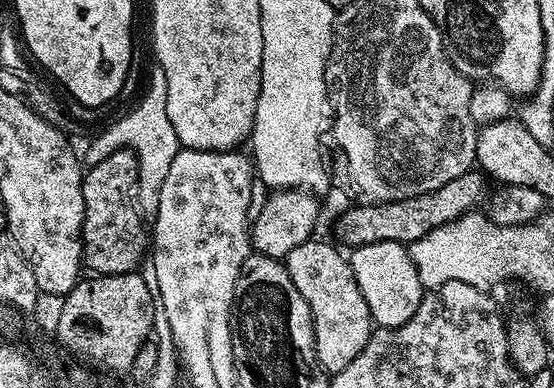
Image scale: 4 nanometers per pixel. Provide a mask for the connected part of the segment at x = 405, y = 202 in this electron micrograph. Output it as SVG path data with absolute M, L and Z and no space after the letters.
M470 170L459 178L451 178L447 186L439 186L439 190L431 190L415 198L403 198L399 202L386 204L357 202L354 208L347 209L341 216L340 243L349 244L348 246L353 248L375 242L411 245L419 238L423 238L423 234L427 234L432 228L458 220L460 216L466 216L468 212L474 211L480 205L477 203L485 196L485 182L487 183L486 177L480 171Z

